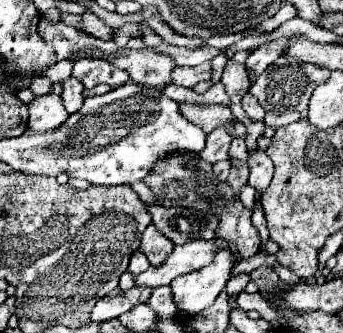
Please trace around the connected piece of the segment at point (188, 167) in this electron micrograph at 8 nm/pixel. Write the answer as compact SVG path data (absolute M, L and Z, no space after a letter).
M174 152L172 156L164 156L164 160L158 160L152 168L152 172L142 180L148 184L148 188L154 192L158 198L160 206L176 206L176 208L188 208L188 210L212 210L218 216L218 226L216 226L216 238L224 242L234 242L236 250L240 252L240 258L250 258L258 252L260 246L260 234L254 228L250 216L252 210L248 210L236 192L228 188L226 182L216 180L212 166L202 160L194 152Z

